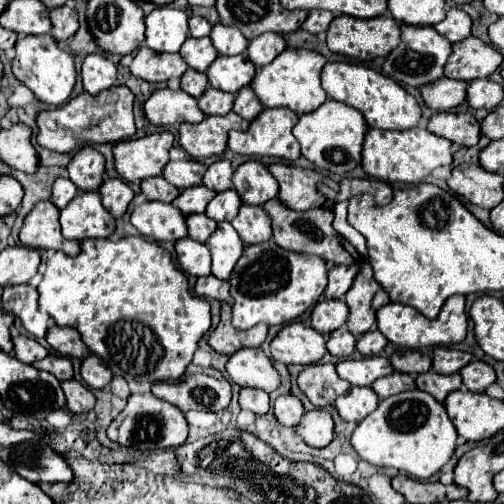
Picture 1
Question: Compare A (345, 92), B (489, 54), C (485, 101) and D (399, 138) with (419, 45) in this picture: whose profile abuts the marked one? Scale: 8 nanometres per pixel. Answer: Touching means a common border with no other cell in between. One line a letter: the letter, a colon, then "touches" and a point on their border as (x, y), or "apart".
A: touches (392, 78)
B: touches (446, 59)
C: apart
D: apart

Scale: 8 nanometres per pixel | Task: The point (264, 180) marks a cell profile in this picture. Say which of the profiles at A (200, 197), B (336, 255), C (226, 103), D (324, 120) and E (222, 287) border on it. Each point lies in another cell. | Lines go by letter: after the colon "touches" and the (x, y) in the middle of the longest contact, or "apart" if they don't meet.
A: apart
B: touches (269, 200)
C: apart
D: apart
E: apart

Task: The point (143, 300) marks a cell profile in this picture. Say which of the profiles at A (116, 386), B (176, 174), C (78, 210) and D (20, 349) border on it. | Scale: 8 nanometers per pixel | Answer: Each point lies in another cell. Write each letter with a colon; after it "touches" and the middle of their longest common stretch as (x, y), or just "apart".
A: touches (121, 377)
B: apart
C: touches (91, 237)
D: apart

